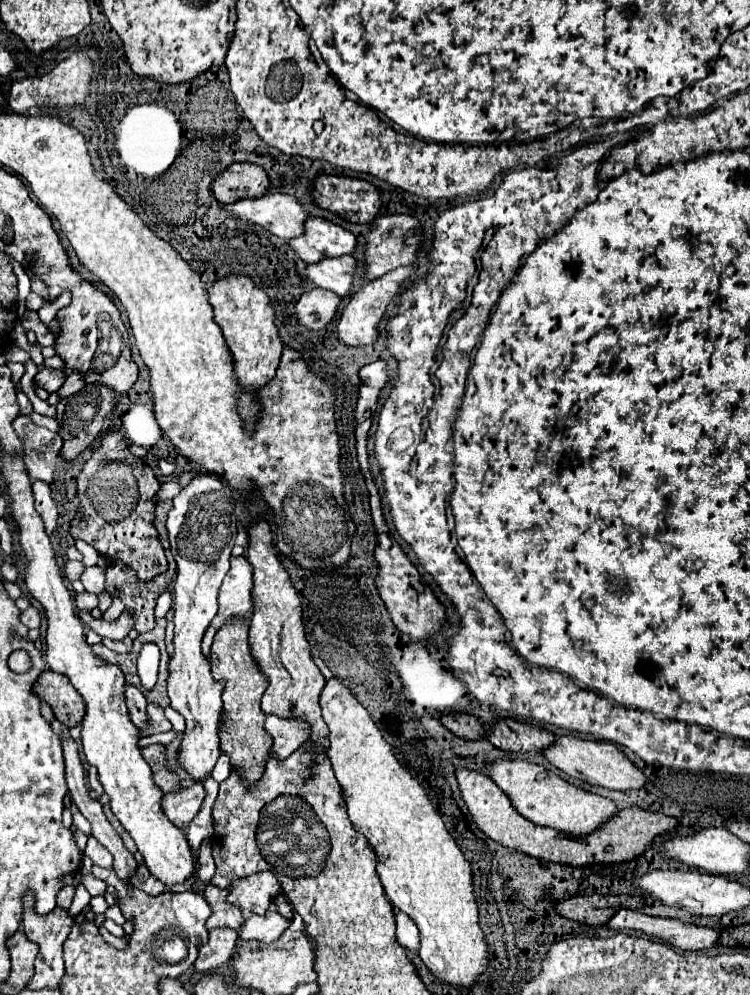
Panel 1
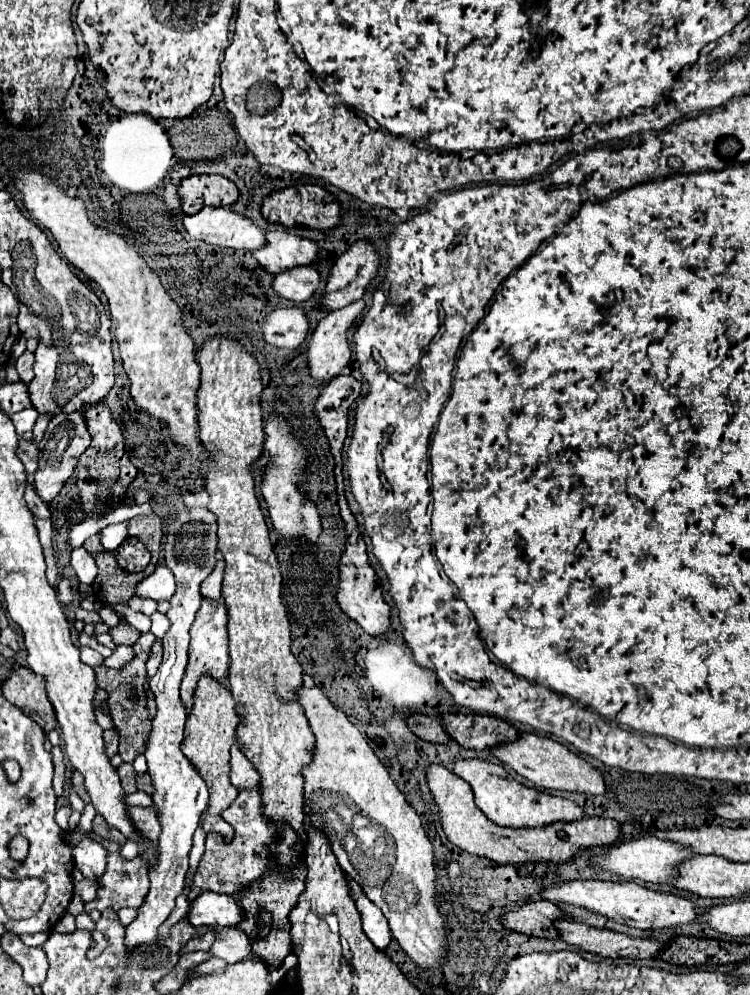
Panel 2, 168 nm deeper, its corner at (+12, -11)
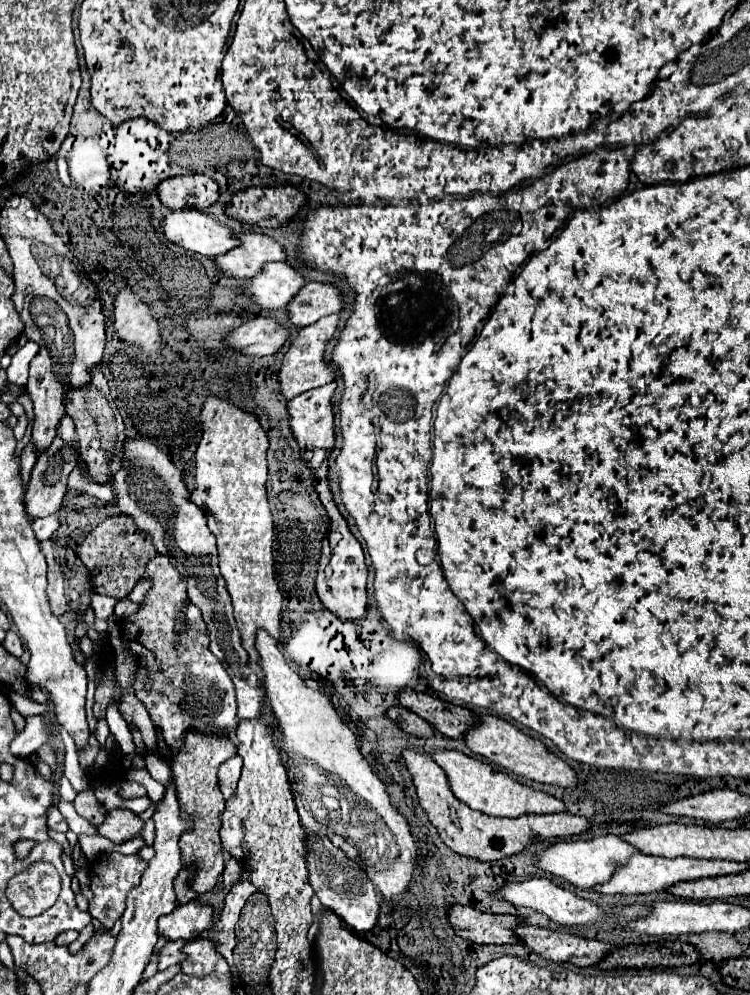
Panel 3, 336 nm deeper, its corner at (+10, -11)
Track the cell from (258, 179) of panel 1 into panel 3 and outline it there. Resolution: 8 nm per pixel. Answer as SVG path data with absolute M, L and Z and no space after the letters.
M175 176L159 184L157 194L171 210L209 208L219 200L219 184L207 176Z

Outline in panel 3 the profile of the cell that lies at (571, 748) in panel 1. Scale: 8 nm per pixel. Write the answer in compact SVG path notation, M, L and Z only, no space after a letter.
M479 716L479 720L471 728L471 732L467 732L465 742L475 754L485 756L487 760L491 760L495 764L501 764L503 768L515 772L521 778L535 780L535 782L541 782L541 784L563 786L563 788L577 786L577 772L565 760L561 760L559 756L549 752L547 746L541 740L535 740L535 738L527 736L525 732L521 732L519 728L515 728L513 724L509 724L503 718Z

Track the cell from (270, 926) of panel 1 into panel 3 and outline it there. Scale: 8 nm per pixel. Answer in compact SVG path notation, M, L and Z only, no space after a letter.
M199 938L199 940L191 940L183 952L187 954L187 958L183 960L183 972L189 976L197 976L203 978L211 972L215 972L219 960L223 960L223 956L219 956L215 942L207 940L207 938Z

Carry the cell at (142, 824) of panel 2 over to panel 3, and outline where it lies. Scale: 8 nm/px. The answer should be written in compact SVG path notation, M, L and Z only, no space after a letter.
M117 808L107 814L105 822L99 826L99 834L115 844L123 844L131 838L141 838L143 824L145 822L139 818L139 814L125 808Z

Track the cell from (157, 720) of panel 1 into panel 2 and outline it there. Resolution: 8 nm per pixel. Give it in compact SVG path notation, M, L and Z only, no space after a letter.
M106 730L103 734L103 739L105 743L105 754L112 758L116 754L118 754L118 746L119 746L119 734L115 730Z

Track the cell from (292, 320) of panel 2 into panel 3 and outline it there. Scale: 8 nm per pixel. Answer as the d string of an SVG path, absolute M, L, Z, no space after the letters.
M259 316L235 328L235 332L227 336L227 342L249 356L271 356L283 350L289 334L289 328L281 326L275 318Z

